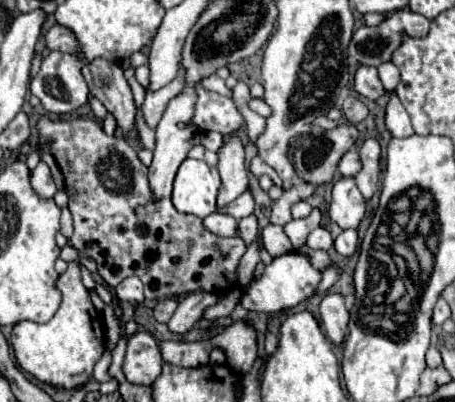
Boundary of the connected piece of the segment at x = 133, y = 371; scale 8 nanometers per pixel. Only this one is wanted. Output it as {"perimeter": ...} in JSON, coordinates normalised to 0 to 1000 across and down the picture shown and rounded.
{"perimeter":[[[297,826],[279,841],[279,886],[270,925],[279,950],[301,960],[332,960],[354,930],[354,876],[345,846],[327,826]]]}

